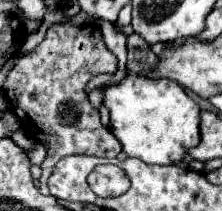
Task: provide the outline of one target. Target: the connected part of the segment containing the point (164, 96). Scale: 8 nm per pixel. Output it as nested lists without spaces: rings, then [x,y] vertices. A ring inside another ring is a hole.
[[[126,76],[118,86],[110,86],[104,90],[104,106],[110,110],[110,130],[112,134],[116,136],[116,140],[122,144],[122,150],[128,154],[128,156],[134,156],[134,158],[140,158],[142,162],[146,164],[158,164],[158,166],[170,166],[170,164],[176,164],[180,160],[184,160],[186,152],[194,146],[200,144],[200,106],[184,92],[184,88],[180,88],[176,82],[172,80],[148,80],[146,76]]]

